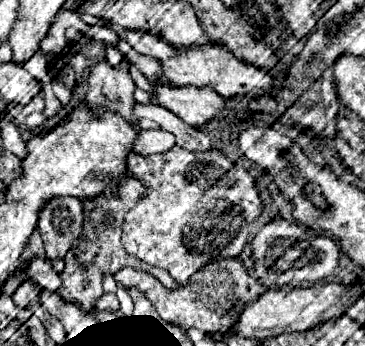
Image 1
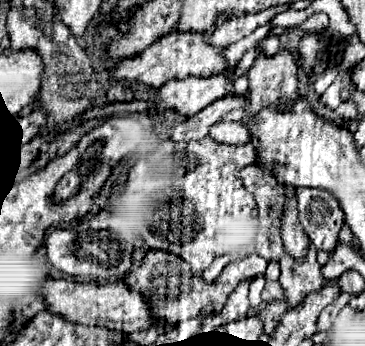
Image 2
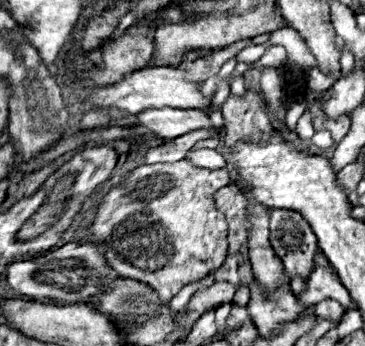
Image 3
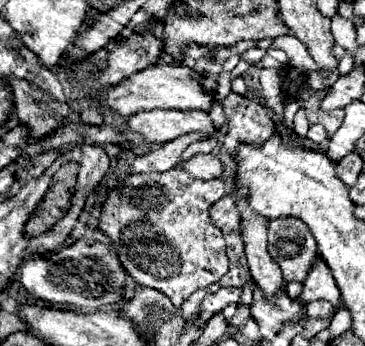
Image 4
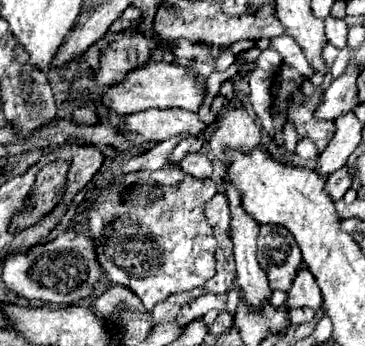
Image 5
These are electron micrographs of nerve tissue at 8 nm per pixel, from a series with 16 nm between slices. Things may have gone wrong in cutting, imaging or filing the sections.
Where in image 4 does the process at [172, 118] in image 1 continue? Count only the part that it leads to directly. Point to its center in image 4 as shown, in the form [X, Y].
[167, 157]

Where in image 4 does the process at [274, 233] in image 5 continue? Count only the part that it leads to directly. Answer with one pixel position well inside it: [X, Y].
[290, 244]

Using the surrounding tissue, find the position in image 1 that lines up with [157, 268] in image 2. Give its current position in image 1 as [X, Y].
[226, 278]

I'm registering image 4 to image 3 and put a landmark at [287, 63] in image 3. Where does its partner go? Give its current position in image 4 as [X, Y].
[287, 66]

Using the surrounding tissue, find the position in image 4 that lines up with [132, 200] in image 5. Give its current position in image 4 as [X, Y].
[143, 204]

